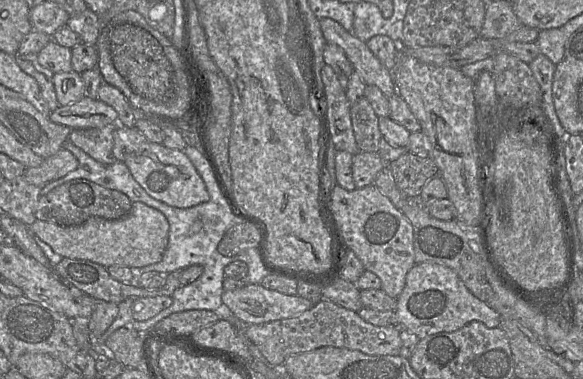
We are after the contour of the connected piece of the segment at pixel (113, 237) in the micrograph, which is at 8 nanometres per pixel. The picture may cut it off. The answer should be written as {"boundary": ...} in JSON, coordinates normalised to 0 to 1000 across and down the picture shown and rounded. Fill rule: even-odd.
{"boundary":[[[230,533],[223,562],[209,578],[156,573],[144,588],[125,596],[62,580],[51,602],[57,617],[108,681],[153,686],[180,707],[208,702],[233,710],[273,694],[280,683],[288,649],[292,596],[274,557],[244,533]]]}

